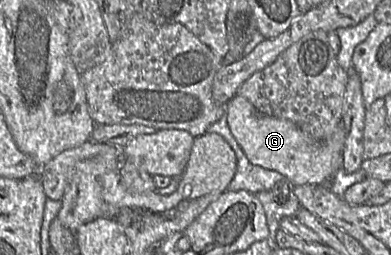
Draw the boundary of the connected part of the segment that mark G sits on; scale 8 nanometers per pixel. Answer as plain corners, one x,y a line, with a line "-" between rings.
235,96
224,108
229,129
250,163
279,172
294,187
305,184
327,184
343,167
345,131
341,124
330,138
323,142
315,142
293,122
259,114
242,96

